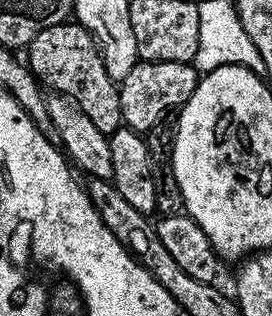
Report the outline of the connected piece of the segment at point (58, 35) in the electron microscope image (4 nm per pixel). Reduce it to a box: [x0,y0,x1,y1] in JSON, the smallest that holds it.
[26,23,121,135]

